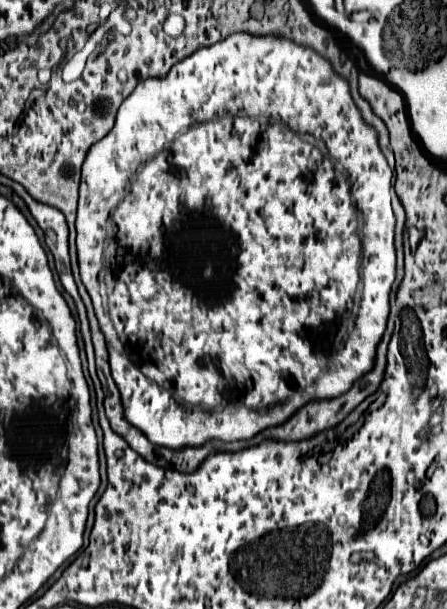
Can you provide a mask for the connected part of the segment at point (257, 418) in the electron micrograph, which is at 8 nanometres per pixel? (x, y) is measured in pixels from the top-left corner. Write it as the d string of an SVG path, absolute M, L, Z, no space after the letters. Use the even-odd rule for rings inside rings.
M233 33L227 39L215 43L213 47L201 47L201 51L195 51L193 55L185 57L181 63L171 67L167 77L143 79L135 87L135 91L121 103L113 129L101 141L97 141L95 147L91 147L85 157L81 183L79 183L77 221L75 221L79 273L81 273L83 285L87 287L87 293L91 295L95 315L99 319L101 331L107 341L111 377L115 379L117 389L121 393L125 421L137 427L153 445L169 447L173 451L181 451L181 447L201 447L209 439L247 441L255 437L257 433L265 431L267 427L285 423L285 419L289 419L293 411L297 411L305 403L311 403L313 399L335 399L337 395L343 395L345 391L349 391L349 387L353 387L357 379L373 371L377 345L381 343L383 333L387 329L389 293L395 281L395 265L397 265L395 215L391 209L391 179L393 179L393 173L377 143L377 131L373 131L373 127L369 127L365 119L361 119L361 111L357 111L357 105L353 103L353 97L349 93L349 83L345 83L345 79L341 79L341 75L333 71L333 65L323 55L317 55L311 47L299 45L287 37ZM273 125L279 127L277 133L265 133ZM305 135L323 139L325 149L317 147L315 143L309 143ZM357 211L363 215L361 237L357 233L357 227L359 227ZM109 223L115 229L119 251L127 251L127 255L119 255L115 259L117 263L121 259L121 267L115 267L117 275L115 279L111 279L111 283L107 283L107 289L113 289L113 293L107 293L105 289L105 297L101 297L99 271L103 267L101 263L103 241L105 241L105 227ZM127 265L135 265L135 267L133 271L123 271L123 279L121 279L121 269L125 269ZM359 281L363 281L363 297L361 297L359 313L355 317L355 327L349 333L347 343L341 345L343 341L339 339L341 317L345 319L347 313L351 311Z

